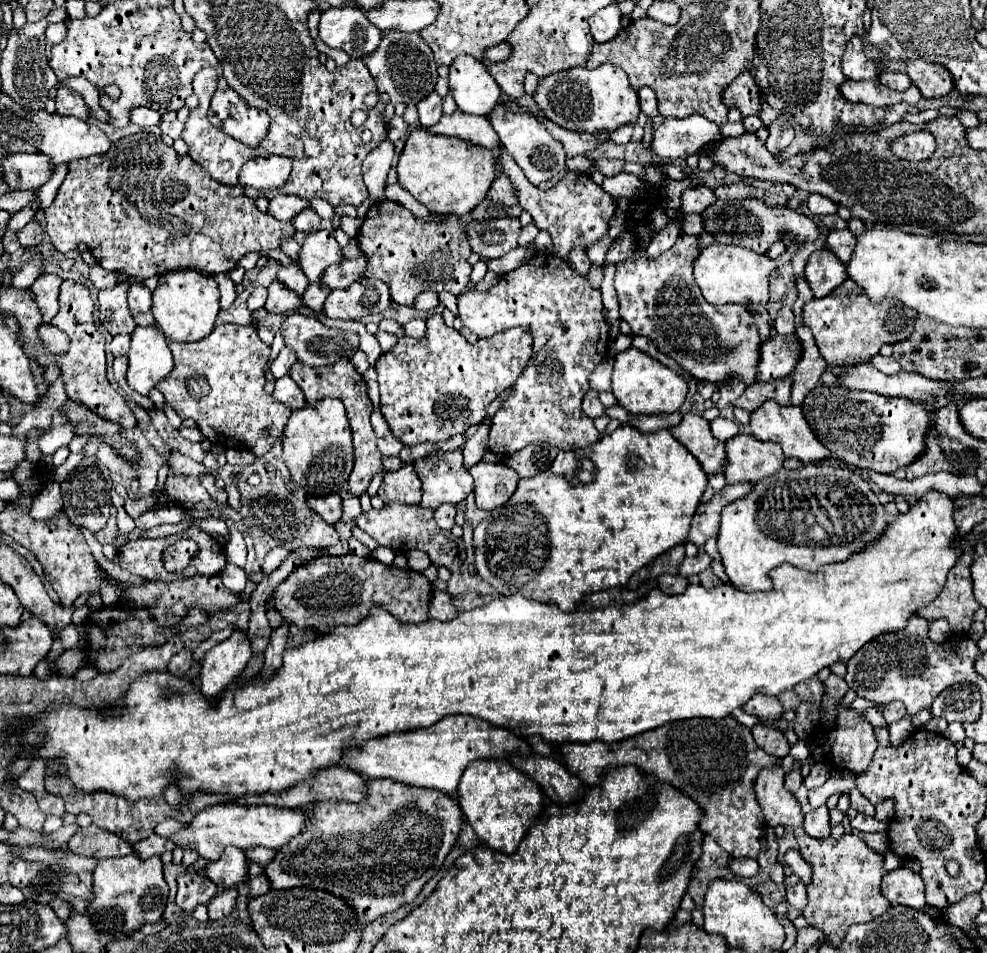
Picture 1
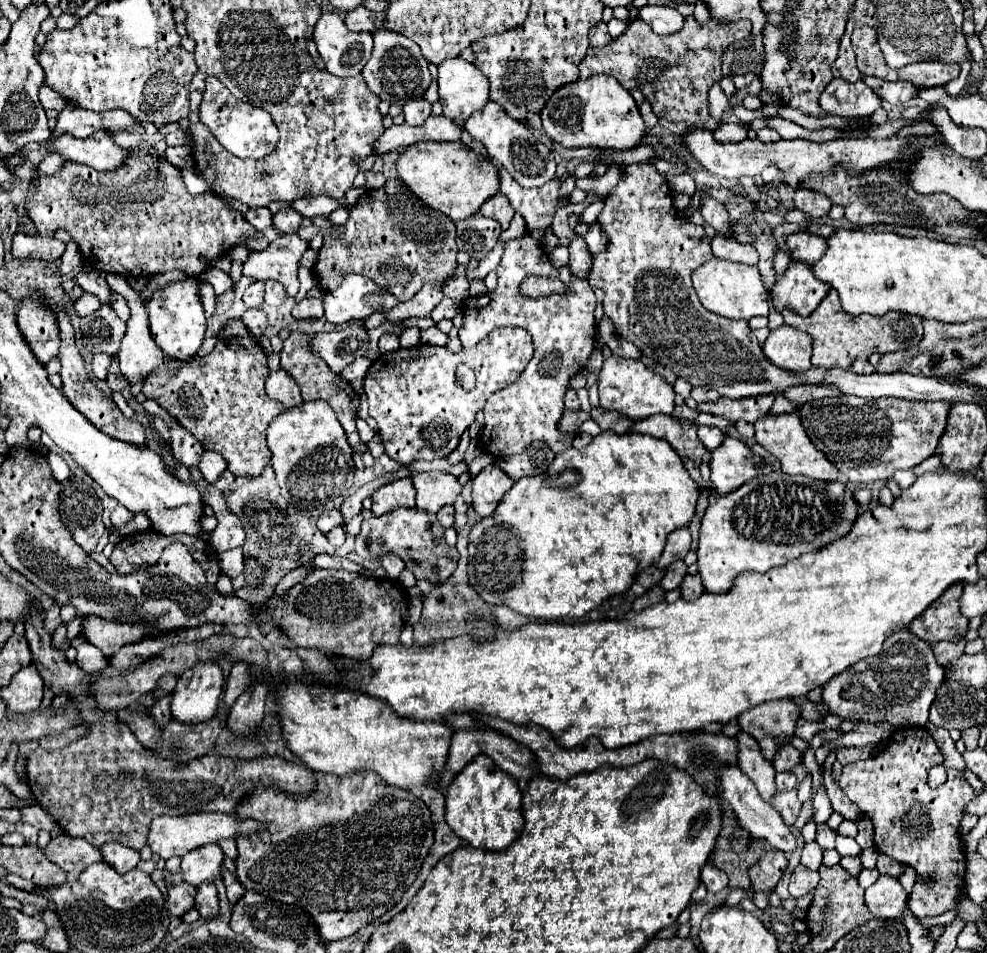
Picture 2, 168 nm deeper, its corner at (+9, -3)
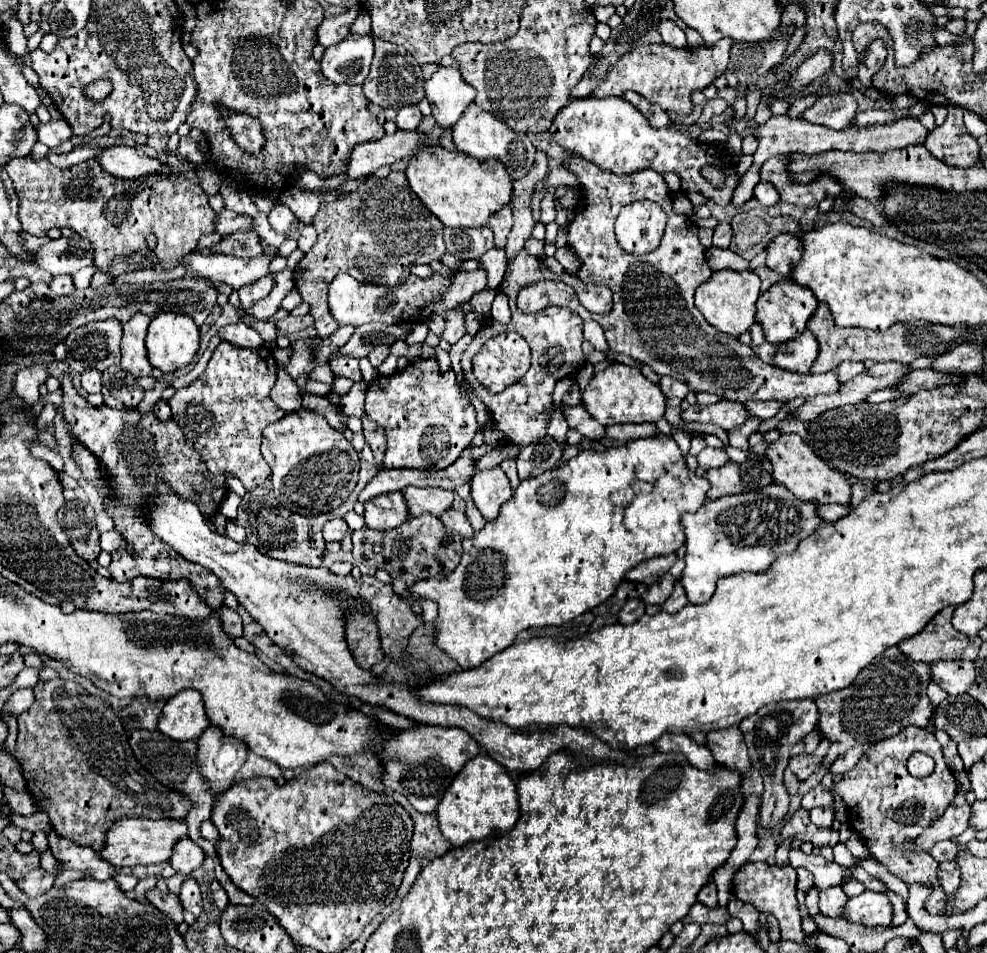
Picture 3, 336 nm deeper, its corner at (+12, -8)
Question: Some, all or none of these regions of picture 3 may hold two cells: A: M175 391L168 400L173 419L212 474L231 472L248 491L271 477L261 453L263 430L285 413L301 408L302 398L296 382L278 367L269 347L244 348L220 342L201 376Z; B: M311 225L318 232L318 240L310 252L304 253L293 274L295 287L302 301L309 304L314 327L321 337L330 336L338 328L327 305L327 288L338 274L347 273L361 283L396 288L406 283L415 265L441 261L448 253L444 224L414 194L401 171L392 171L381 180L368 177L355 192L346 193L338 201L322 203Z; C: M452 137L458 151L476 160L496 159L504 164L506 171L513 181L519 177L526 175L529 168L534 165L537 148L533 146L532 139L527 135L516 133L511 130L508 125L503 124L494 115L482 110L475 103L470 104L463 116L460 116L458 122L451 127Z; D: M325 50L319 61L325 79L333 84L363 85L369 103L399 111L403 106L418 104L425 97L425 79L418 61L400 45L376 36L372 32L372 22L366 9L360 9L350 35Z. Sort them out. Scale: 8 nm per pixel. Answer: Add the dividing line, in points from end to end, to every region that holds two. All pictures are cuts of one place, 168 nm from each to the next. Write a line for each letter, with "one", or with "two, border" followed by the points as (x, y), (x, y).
A: two, border (279, 367), (276, 379), (268, 395), (285, 412)
B: one
C: one
D: two, border (351, 33), (367, 34), (371, 38), (373, 45), (369, 70), (363, 80), (363, 84)

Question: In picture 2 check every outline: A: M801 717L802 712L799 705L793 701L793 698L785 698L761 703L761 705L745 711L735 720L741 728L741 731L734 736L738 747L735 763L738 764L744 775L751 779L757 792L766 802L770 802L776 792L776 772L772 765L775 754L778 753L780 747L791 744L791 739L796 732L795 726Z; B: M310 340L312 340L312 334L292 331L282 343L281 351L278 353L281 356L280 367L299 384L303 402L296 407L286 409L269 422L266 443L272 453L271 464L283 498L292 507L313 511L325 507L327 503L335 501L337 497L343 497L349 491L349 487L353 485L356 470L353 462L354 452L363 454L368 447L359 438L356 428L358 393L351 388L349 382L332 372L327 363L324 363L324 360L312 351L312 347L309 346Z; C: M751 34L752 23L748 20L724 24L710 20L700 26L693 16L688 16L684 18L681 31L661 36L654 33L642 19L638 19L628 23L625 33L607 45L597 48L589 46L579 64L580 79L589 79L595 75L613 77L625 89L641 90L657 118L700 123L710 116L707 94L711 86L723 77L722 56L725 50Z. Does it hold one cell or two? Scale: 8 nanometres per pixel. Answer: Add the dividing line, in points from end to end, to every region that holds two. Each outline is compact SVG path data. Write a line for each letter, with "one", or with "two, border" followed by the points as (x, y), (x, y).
A: two, border (741, 731), (743, 730), (756, 741), (762, 755), (772, 763)
B: two, border (303, 402), (322, 399), (332, 409), (344, 431), (348, 444), (354, 451)
C: one

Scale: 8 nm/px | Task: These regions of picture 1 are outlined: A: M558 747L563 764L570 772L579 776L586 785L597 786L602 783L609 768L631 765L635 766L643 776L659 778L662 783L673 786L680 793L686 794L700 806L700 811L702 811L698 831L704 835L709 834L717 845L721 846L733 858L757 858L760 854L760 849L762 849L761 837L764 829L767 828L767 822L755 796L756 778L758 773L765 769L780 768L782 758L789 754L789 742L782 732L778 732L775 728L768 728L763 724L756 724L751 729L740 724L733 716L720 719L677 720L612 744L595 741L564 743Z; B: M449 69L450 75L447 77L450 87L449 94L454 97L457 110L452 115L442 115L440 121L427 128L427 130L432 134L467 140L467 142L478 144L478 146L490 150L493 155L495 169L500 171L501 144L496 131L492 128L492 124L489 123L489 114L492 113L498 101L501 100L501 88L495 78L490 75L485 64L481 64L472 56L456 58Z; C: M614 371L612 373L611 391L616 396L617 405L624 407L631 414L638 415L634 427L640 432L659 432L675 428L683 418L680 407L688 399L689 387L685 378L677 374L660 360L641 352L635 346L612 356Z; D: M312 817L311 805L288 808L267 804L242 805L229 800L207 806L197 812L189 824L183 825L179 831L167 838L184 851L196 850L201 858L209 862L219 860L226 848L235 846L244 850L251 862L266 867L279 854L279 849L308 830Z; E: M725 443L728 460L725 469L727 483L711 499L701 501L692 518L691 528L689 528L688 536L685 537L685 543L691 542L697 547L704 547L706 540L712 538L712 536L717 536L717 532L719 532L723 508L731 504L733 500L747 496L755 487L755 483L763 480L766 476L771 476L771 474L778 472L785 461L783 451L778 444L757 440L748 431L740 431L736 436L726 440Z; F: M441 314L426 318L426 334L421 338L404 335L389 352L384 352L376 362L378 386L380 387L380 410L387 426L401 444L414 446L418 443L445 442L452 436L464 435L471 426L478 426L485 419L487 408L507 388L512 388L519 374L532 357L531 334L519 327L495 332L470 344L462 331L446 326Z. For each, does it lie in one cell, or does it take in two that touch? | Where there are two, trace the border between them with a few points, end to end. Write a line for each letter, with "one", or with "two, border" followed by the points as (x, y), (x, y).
A: two, border (751, 729), (751, 736), (761, 749), (769, 754), (782, 757)
B: two, border (457, 110), (473, 113), (488, 115)
C: two, border (678, 411), (658, 413), (638, 415)
D: two, border (245, 851), (254, 846), (264, 846), (278, 851)
E: two, border (727, 483), (739, 481), (752, 481), (754, 483)
F: one

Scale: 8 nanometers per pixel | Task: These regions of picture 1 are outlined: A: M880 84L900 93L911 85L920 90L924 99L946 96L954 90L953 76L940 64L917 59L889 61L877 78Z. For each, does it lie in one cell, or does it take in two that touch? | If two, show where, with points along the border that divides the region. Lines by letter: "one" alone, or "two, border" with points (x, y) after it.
A: two, border (887, 69), (904, 73), (912, 84)

